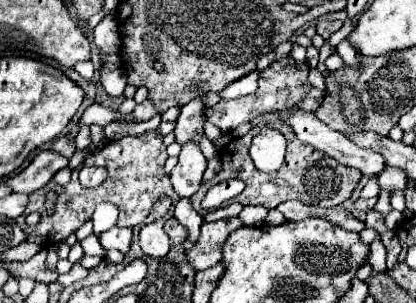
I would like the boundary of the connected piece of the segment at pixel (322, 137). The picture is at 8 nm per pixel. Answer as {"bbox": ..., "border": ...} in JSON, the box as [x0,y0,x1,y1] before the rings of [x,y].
{"bbox":[281,111,385,177],"border":[[[295,111],[289,119],[281,119],[293,127],[297,133],[297,139],[313,145],[315,149],[327,153],[329,157],[337,159],[339,163],[347,167],[361,169],[363,175],[377,177],[385,169],[385,161],[379,153],[367,151],[357,147],[353,141],[349,141],[343,133],[335,133],[327,125],[323,125],[315,113],[305,113],[305,111]]]}

